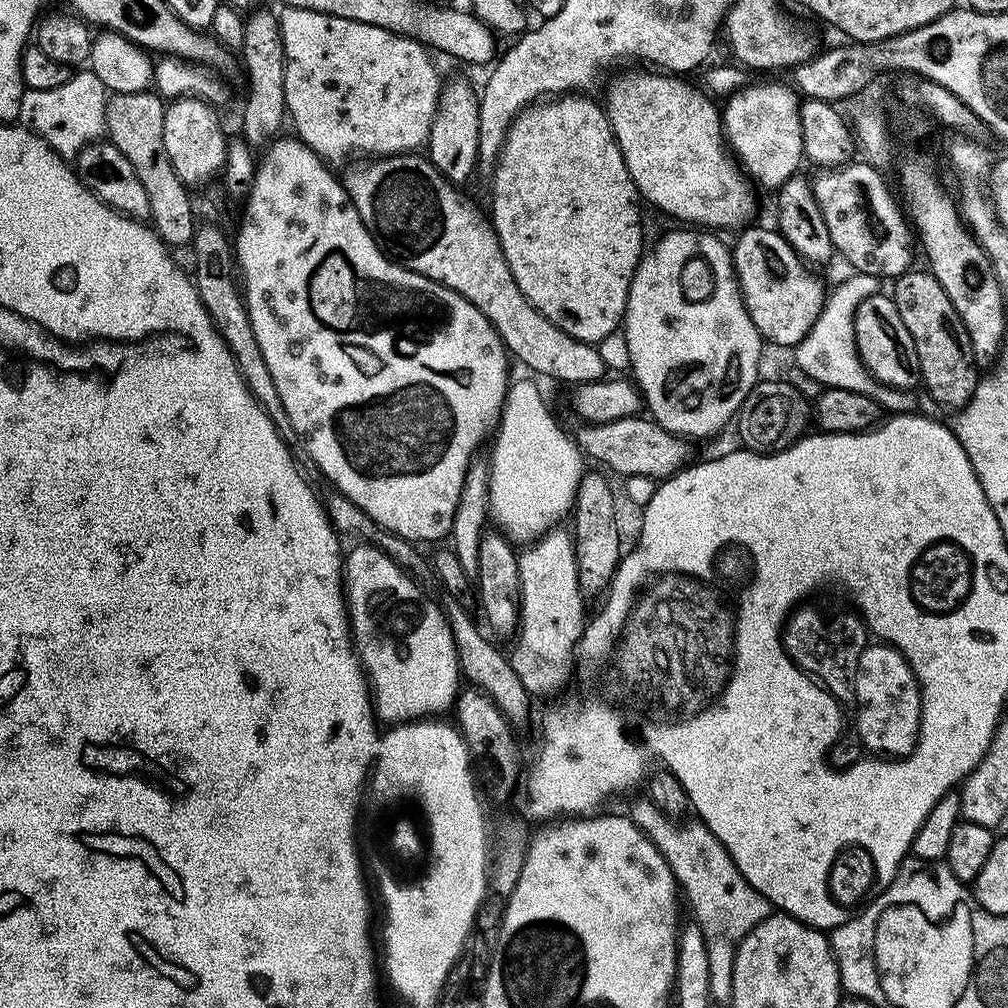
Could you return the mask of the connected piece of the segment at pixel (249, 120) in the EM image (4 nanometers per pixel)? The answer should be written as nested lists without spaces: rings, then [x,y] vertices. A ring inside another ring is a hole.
[[[258,8],[251,13],[252,17],[249,15],[245,19],[246,38],[242,49],[244,68],[248,71],[248,84],[252,87],[248,92],[248,105],[244,108],[242,138],[253,150],[260,150],[271,144],[281,135],[280,127],[286,124],[284,47],[280,37],[280,17],[275,11],[272,13],[267,12],[264,8]]]

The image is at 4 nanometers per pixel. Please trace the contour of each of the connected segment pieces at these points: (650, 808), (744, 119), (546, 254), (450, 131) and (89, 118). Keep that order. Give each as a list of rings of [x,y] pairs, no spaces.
[[[643,798],[630,811],[630,818],[650,838],[662,858],[670,866],[679,891],[688,899],[692,907],[695,923],[704,932],[705,946],[709,956],[709,994],[713,1005],[731,1005],[732,1002],[732,967],[736,957],[736,945],[744,935],[758,922],[773,915],[772,904],[738,870],[738,866],[730,858],[726,846],[718,842],[718,838],[704,825],[699,818],[691,818],[685,824],[675,824],[673,817],[651,799]]]
[[[755,84],[737,89],[722,108],[726,144],[740,161],[745,173],[761,189],[778,190],[801,171],[804,160],[801,97],[787,84]]]
[[[564,94],[559,98],[548,98],[524,109],[508,127],[504,144],[500,148],[500,159],[494,165],[496,181],[492,184],[492,212],[490,219],[496,230],[496,237],[504,251],[506,262],[514,274],[514,282],[518,282],[518,290],[537,308],[554,326],[558,326],[566,334],[578,338],[582,342],[596,346],[600,341],[621,327],[624,318],[624,307],[628,301],[630,282],[634,278],[636,268],[640,265],[640,257],[646,251],[644,244],[644,228],[640,225],[640,207],[642,201],[630,178],[630,170],[626,170],[626,162],[622,158],[622,150],[618,146],[616,136],[612,132],[612,123],[608,121],[608,113],[584,94]]]
[[[452,80],[443,85],[440,94],[440,103],[436,110],[436,117],[432,120],[432,129],[428,135],[426,145],[427,159],[432,165],[457,186],[464,186],[464,183],[472,176],[472,171],[478,168],[480,155],[478,154],[478,114],[480,113],[480,97],[477,89],[472,89],[464,80]]]
[[[80,70],[69,75],[62,86],[54,86],[54,90],[25,91],[20,107],[19,123],[23,127],[41,136],[53,150],[65,158],[79,157],[90,144],[95,144],[105,135],[106,106],[109,93],[103,82],[90,70]]]

